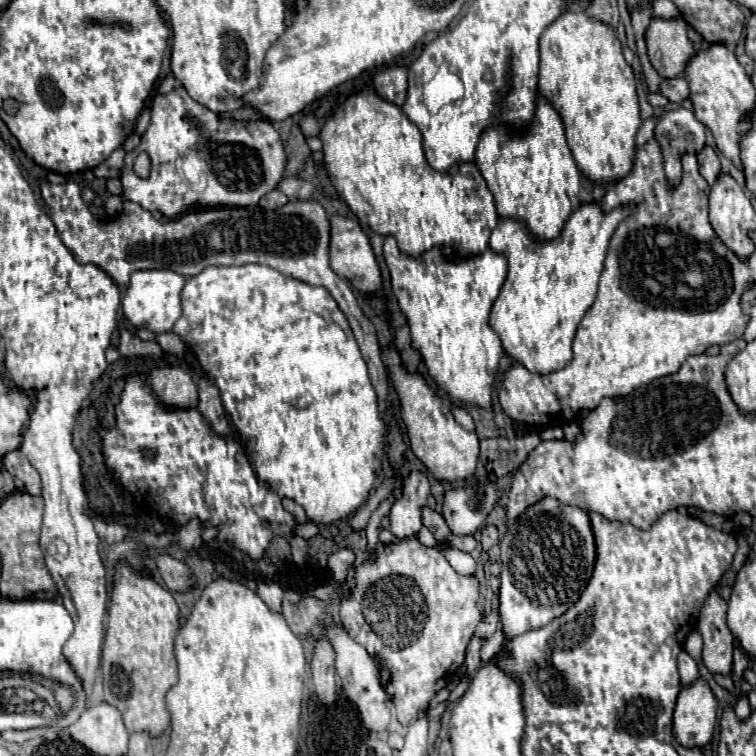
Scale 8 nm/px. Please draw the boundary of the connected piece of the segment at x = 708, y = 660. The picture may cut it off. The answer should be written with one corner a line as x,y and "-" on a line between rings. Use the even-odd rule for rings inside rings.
712,590
700,610
698,630
704,638
702,660
710,674
724,674
732,672
732,650
734,650
734,636
726,626
726,600

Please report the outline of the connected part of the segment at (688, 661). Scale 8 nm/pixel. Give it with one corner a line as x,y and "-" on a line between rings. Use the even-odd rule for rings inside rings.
682,652
678,656
678,672
680,672
682,686
686,686
686,684
690,684
690,682
694,682
698,678
698,666
686,652

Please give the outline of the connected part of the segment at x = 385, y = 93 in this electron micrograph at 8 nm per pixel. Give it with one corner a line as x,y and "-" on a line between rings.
388,66
380,72
376,72
372,80
374,90
378,96
384,100
402,106
406,100
406,90
408,90
408,68
406,66

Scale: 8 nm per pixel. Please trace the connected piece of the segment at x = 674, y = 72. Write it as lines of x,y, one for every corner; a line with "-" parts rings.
654,18
646,32
646,44
648,58
662,78
680,76
686,68
686,62
696,52
686,36
686,22
682,18

